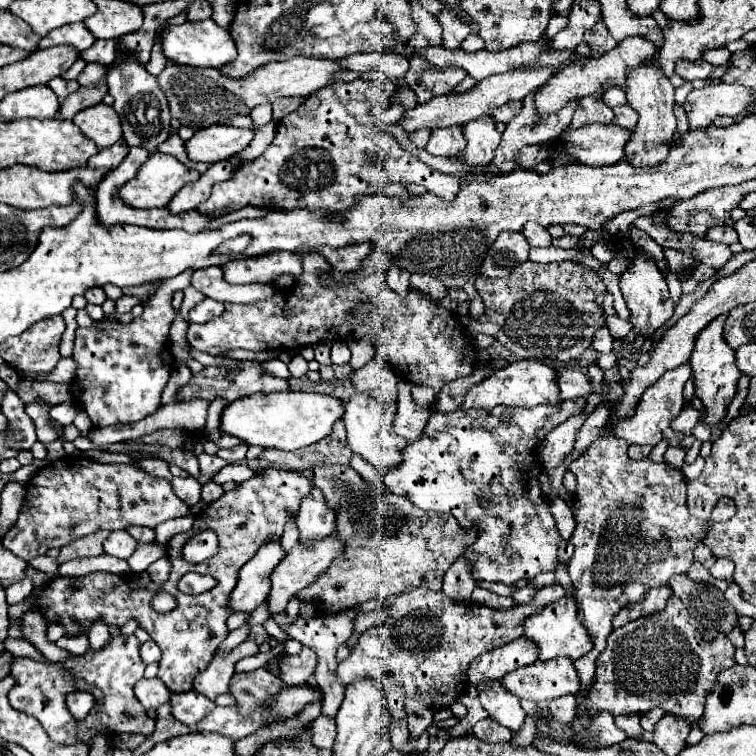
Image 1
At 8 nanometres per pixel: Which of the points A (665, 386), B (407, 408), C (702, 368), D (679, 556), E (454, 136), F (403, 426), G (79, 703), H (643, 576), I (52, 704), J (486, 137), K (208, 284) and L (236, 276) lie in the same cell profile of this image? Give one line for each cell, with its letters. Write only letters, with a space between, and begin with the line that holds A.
A
B F
C
D H
E
G
I
J
K
L

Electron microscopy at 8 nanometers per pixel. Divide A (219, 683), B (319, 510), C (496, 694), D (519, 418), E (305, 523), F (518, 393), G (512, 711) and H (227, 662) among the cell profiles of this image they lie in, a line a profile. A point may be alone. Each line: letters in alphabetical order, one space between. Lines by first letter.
A H
B E
C G
D
F

